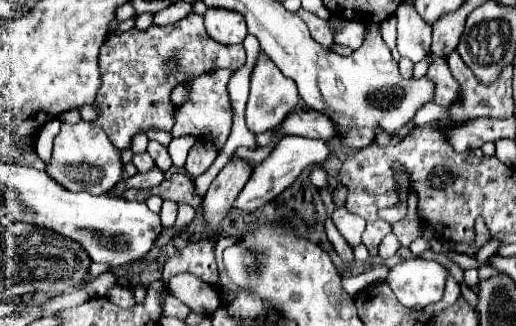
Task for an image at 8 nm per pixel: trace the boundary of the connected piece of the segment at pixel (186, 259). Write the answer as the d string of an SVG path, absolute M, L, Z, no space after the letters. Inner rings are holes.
M205 238L199 242L191 242L183 250L175 252L171 258L167 258L165 268L163 268L163 280L165 284L179 272L191 272L203 282L213 286L213 274L217 272L215 264L215 238Z

